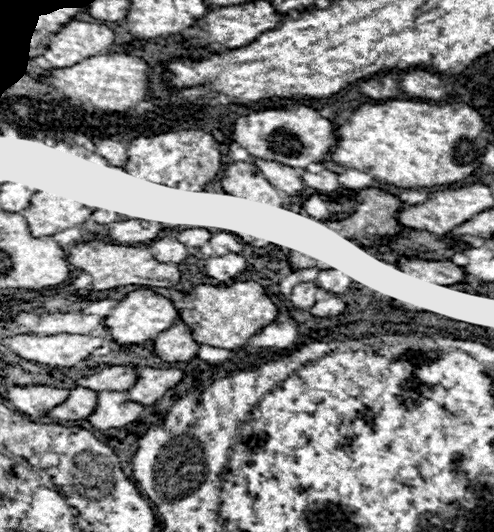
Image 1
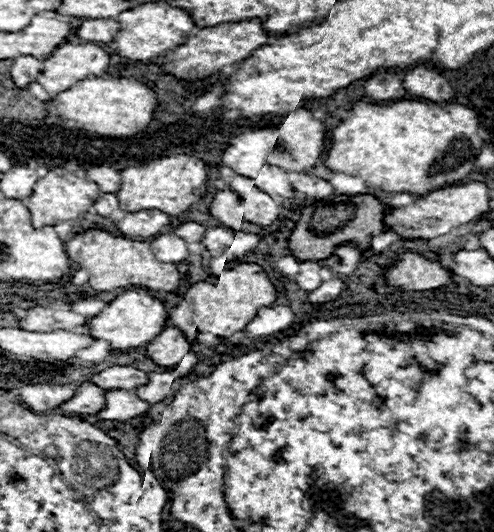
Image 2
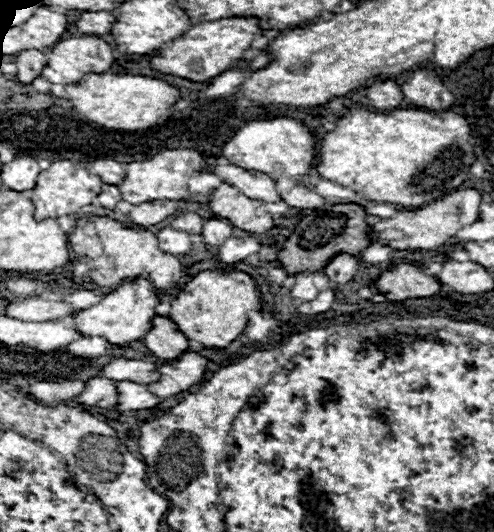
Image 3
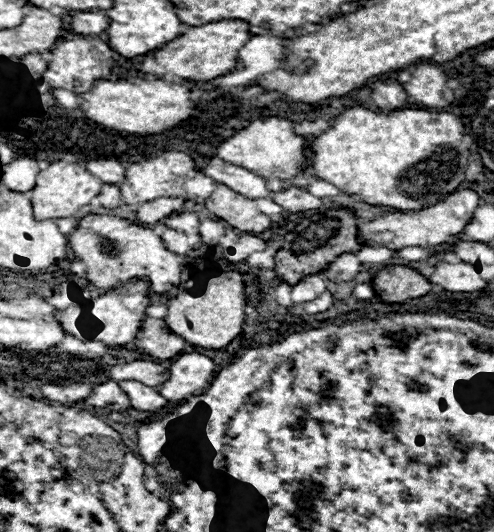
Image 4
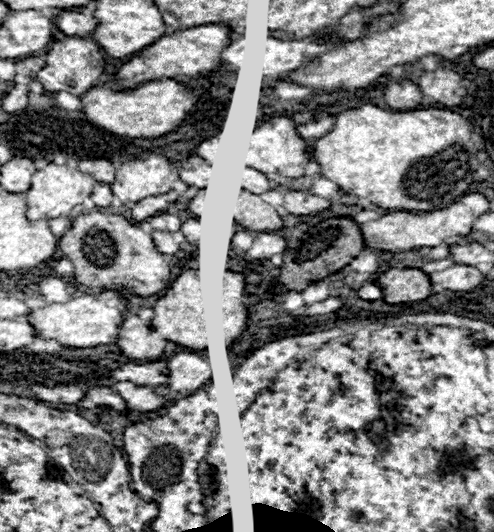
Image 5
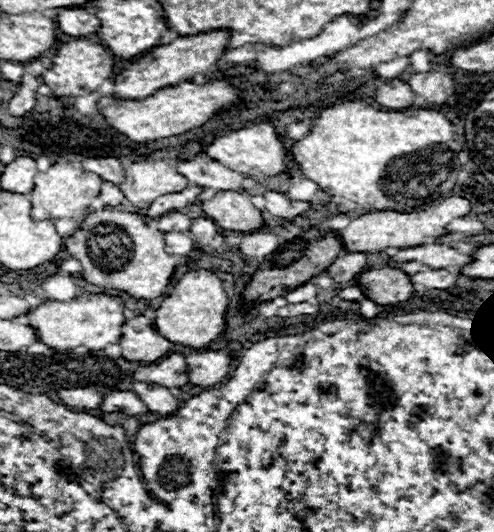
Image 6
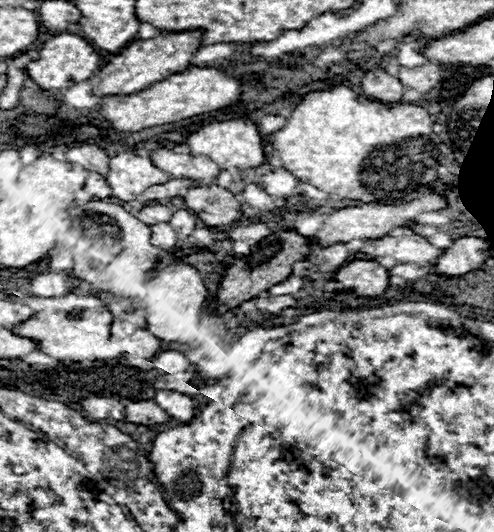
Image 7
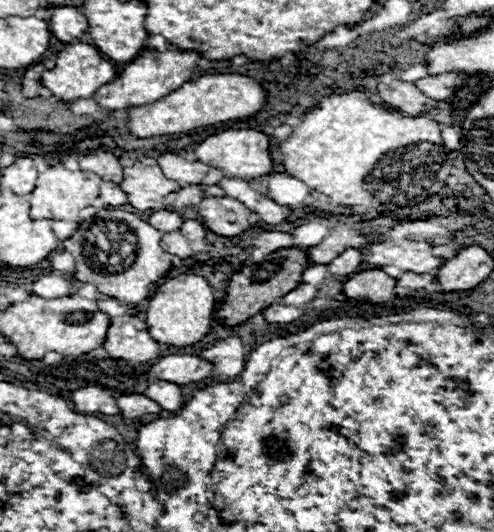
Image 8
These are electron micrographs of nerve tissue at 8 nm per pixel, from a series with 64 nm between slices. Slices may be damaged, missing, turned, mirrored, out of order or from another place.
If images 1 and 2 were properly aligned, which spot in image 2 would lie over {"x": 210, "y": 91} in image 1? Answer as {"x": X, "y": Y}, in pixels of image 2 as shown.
{"x": 204, "y": 109}

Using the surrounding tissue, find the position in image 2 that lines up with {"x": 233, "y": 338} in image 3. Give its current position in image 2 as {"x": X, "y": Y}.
{"x": 236, "y": 330}

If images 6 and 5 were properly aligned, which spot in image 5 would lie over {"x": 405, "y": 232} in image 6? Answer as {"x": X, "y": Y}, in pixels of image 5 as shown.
{"x": 418, "y": 232}

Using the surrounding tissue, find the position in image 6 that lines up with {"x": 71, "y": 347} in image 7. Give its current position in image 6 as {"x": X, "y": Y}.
{"x": 56, "y": 339}

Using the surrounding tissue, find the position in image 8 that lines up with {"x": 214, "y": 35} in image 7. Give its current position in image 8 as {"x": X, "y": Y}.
{"x": 229, "y": 43}

